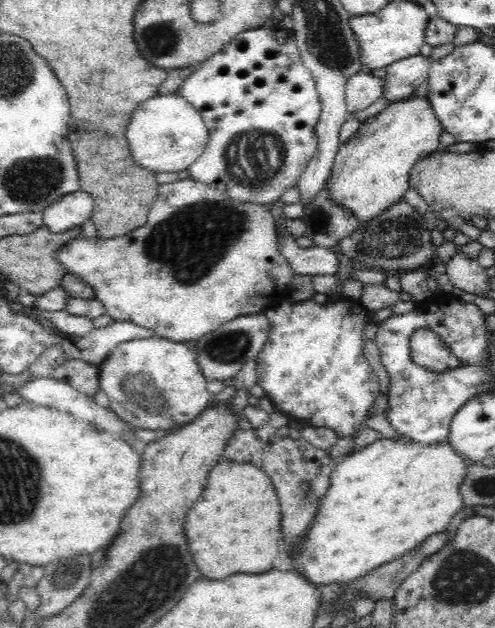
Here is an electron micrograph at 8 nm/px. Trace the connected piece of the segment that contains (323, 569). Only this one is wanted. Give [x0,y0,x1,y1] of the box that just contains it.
[290,434,470,586]

